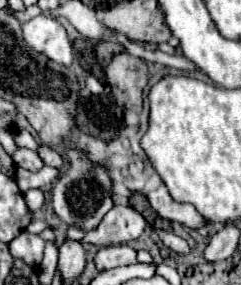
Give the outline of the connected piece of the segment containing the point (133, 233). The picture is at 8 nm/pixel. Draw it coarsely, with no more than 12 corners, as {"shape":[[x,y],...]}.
{"shape":[[113,206],[97,230],[85,234],[95,246],[137,240],[145,218],[131,206]]}

